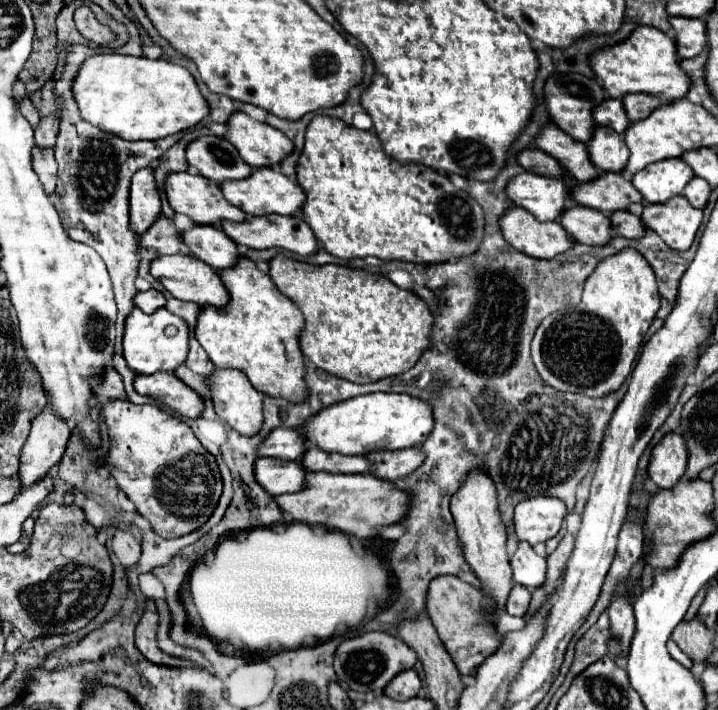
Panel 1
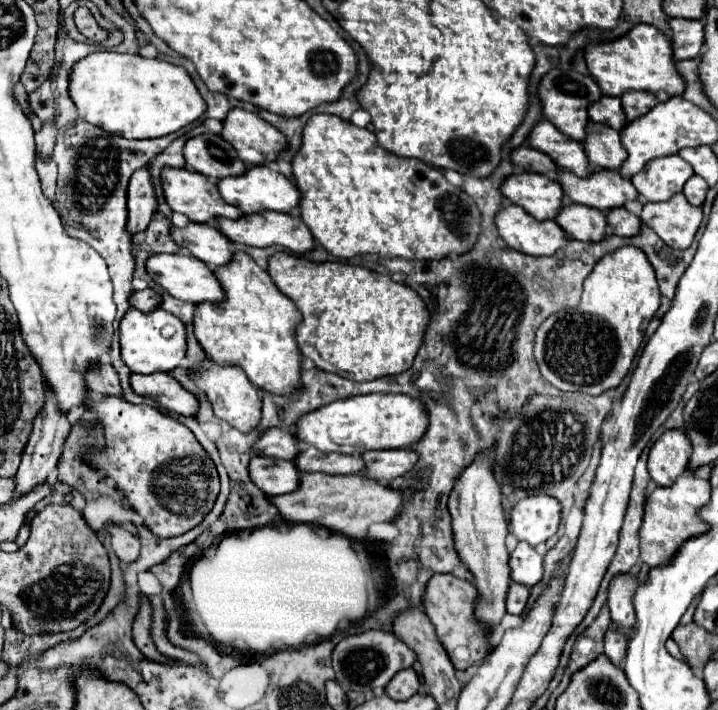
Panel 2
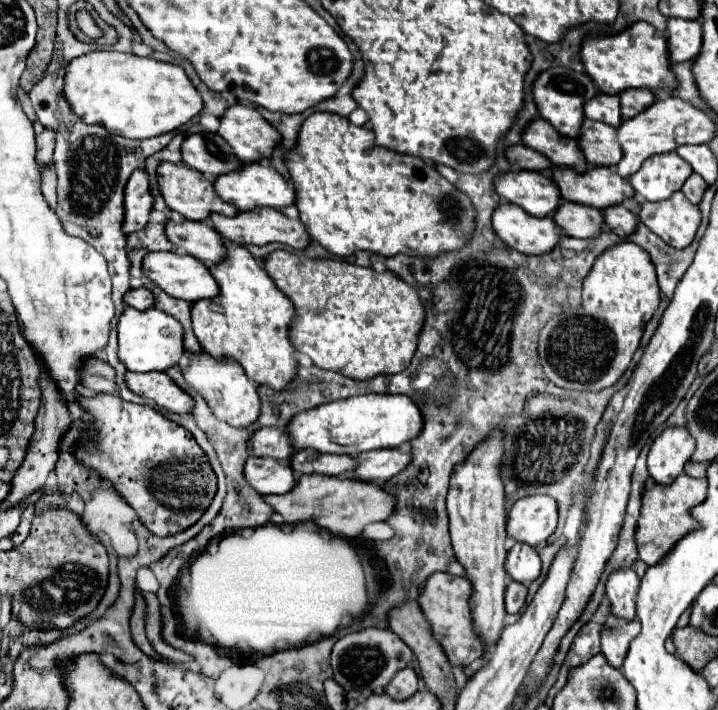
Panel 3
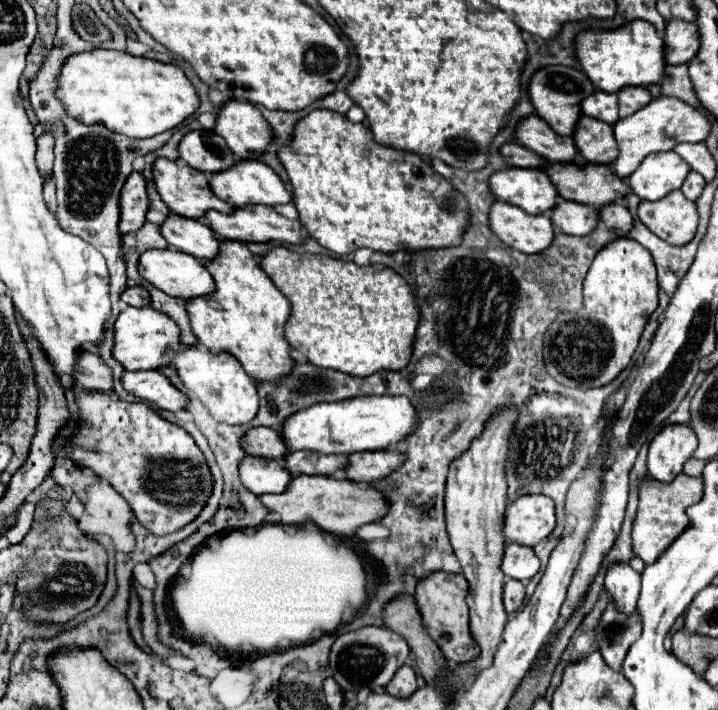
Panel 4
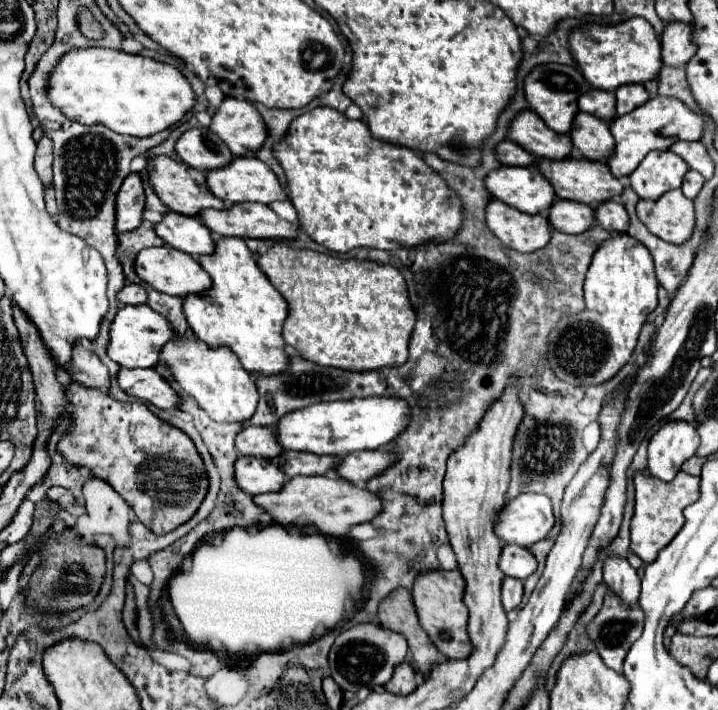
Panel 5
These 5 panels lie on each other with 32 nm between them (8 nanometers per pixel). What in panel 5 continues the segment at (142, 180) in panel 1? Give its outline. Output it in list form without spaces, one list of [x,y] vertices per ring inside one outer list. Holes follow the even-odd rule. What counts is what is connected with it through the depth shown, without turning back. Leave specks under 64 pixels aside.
[[[138,174],[124,178],[116,194],[116,234],[130,232],[140,226],[144,210],[144,188]]]

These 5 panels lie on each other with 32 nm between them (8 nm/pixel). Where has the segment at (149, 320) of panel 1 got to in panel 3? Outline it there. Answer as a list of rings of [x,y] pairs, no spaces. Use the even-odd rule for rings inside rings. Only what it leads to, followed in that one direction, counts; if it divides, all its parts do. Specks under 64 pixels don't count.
[[[128,306],[118,320],[118,358],[130,372],[152,372],[168,370],[178,362],[184,352],[182,346],[182,326],[170,314],[156,308],[136,310]]]

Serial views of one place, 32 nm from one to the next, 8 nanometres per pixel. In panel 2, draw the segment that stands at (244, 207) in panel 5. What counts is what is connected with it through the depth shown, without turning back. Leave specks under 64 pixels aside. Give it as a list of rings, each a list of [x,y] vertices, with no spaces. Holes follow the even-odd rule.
[[[256,212],[256,216],[244,214],[240,220],[216,218],[214,222],[216,222],[216,228],[234,244],[260,246],[260,248],[280,244],[280,246],[286,246],[298,254],[304,254],[304,252],[312,250],[312,246],[314,246],[314,238],[312,238],[308,226],[300,218],[292,218],[292,216],[282,214],[282,212]]]

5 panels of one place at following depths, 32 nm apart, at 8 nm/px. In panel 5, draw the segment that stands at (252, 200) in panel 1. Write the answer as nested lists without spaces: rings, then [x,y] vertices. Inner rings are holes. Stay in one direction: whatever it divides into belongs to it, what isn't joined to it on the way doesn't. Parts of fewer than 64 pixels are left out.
[[[238,156],[232,160],[232,164],[226,164],[224,168],[214,168],[212,172],[206,172],[208,190],[214,192],[214,196],[222,198],[228,206],[236,202],[260,202],[270,204],[274,200],[286,200],[286,192],[280,186],[276,174],[258,158],[246,158]]]

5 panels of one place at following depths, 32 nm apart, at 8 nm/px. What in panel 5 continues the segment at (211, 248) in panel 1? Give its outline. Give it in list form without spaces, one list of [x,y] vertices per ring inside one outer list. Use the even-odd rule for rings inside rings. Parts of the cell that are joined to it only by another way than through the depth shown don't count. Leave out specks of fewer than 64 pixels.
[[[168,210],[162,214],[162,220],[152,226],[156,228],[156,234],[164,240],[164,244],[192,254],[194,258],[202,254],[212,254],[214,250],[212,232],[196,216],[180,216]]]

